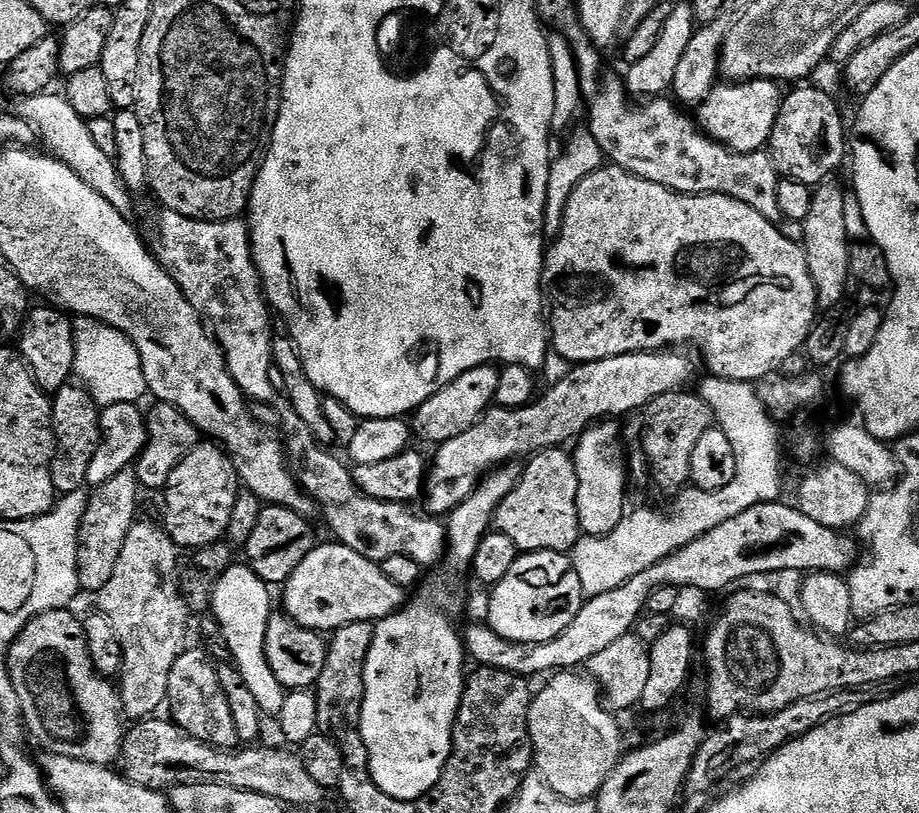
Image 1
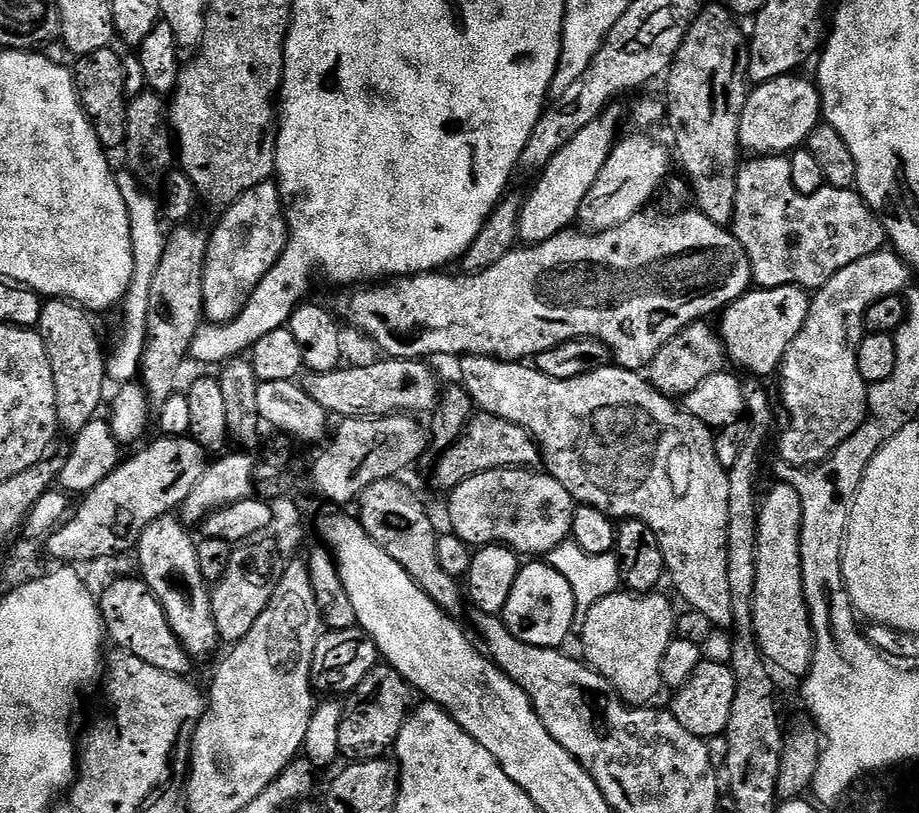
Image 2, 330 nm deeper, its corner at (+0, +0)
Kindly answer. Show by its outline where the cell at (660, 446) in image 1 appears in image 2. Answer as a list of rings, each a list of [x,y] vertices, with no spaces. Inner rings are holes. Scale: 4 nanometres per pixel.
[[[695,320],[690,326],[686,326],[648,364],[646,369],[646,379],[648,383],[657,388],[663,396],[669,398],[683,398],[688,396],[706,378],[714,378],[714,374],[725,371],[726,353],[724,350],[724,340],[715,327],[711,328],[708,320]]]

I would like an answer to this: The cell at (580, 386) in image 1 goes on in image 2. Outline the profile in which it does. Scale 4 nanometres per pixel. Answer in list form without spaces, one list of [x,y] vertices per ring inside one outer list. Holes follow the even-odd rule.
[[[794,286],[756,288],[745,292],[733,304],[723,309],[719,317],[721,320],[718,331],[724,340],[727,359],[731,363],[733,360],[738,367],[745,368],[753,377],[775,377],[788,348],[802,330],[811,305],[809,293]]]

